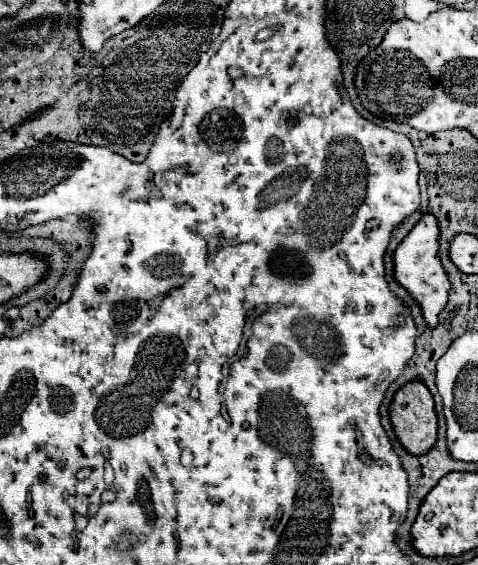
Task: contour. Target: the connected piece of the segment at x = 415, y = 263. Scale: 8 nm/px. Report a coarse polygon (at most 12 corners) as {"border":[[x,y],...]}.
{"border":[[432,214],[394,250],[394,280],[428,328],[448,302]]}

